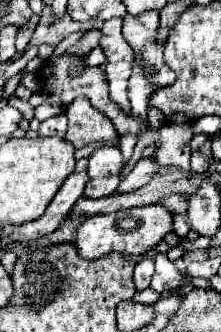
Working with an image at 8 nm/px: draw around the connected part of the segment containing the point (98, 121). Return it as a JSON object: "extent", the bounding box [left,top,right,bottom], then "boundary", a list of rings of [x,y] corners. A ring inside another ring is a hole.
{"extent":[65,97,119,149],"boundary":[[[77,97],[69,105],[67,119],[69,119],[69,129],[65,139],[71,141],[77,149],[93,141],[113,143],[119,139],[119,133],[111,125],[111,119],[107,119],[103,113],[93,109],[87,97]]]}

